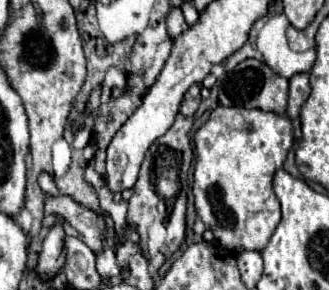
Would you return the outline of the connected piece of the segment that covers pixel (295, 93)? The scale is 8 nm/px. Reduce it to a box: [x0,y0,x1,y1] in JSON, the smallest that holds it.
[286,72,310,118]

